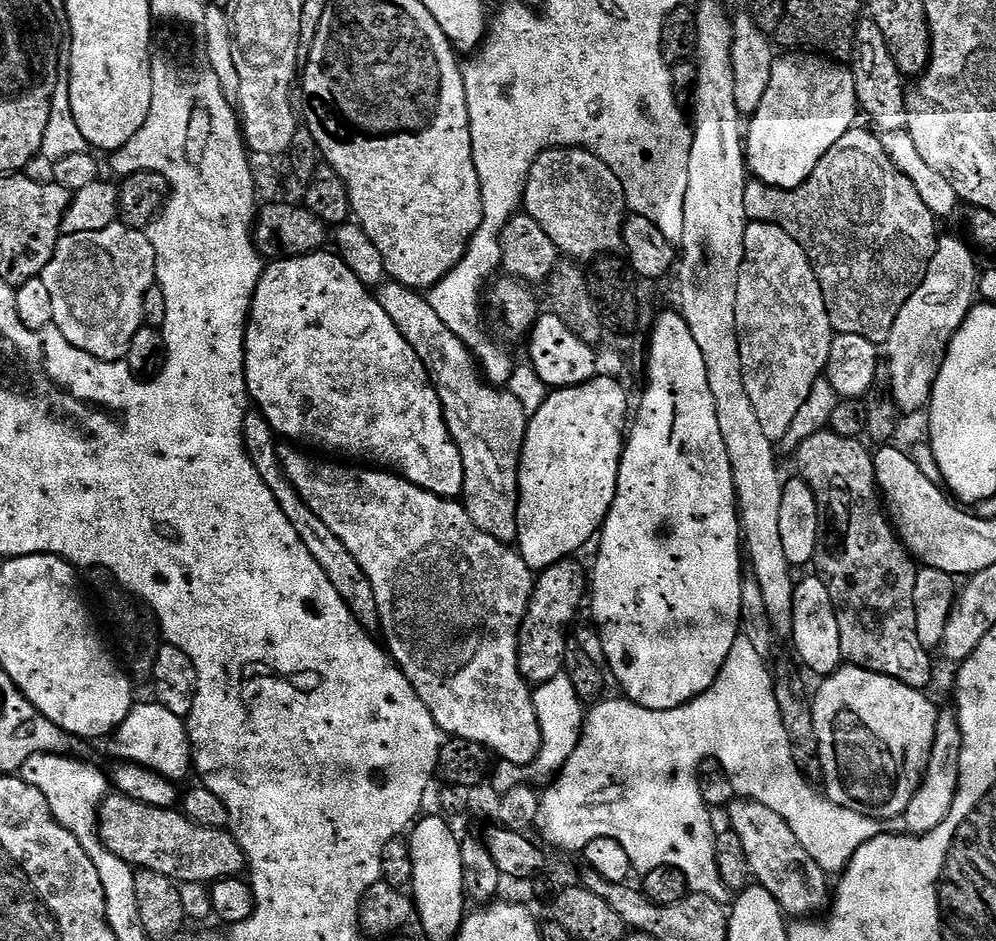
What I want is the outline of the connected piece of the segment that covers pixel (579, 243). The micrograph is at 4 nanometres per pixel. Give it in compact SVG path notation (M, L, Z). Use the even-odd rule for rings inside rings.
M550 148L536 160L532 161L532 169L528 175L528 181L524 184L522 208L523 211L527 212L530 218L534 218L534 222L538 222L542 226L542 230L546 230L546 234L550 234L550 242L554 242L554 246L560 253L577 262L591 262L598 256L616 254L623 249L624 221L626 219L626 213L629 211L629 206L628 203L624 201L622 182L614 174L614 170L610 170L610 166L606 166L606 162L599 160L599 158L597 158L593 152L588 151L587 148Z

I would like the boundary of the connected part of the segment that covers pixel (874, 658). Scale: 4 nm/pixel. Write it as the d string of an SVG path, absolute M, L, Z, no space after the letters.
M825 430L816 432L810 438L806 438L806 442L802 442L802 446L794 453L794 460L800 463L799 475L810 486L810 490L814 490L816 501L818 502L818 510L820 511L820 533L818 534L818 546L816 547L814 564L815 567L820 567L818 569L819 575L823 577L826 586L829 588L830 598L833 600L833 608L836 611L838 622L838 633L841 638L841 654L843 659L851 667L865 668L874 674L882 674L883 676L894 678L911 688L924 690L927 689L927 684L932 680L933 653L922 646L922 642L918 638L918 626L914 623L914 582L916 581L918 564L912 553L905 548L900 537L897 536L896 529L892 527L889 517L882 507L882 497L876 487L874 456L871 451L868 453L862 445L863 443L860 440L842 438L838 434L831 432L831 430Z

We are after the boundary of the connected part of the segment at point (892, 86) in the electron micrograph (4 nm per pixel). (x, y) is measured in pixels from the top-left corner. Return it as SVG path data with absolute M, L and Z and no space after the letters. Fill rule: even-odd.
M871 18L861 19L856 25L856 45L852 48L850 67L854 74L859 111L863 115L865 112L881 133L905 131L908 126L908 98L904 88L906 80L901 76L898 66L894 66L894 58L890 58L882 30L878 30Z

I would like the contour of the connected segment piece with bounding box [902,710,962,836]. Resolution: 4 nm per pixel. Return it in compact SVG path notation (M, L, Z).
M941 711L934 726L934 746L930 750L930 762L926 766L926 774L914 794L910 798L910 806L906 806L903 814L905 829L913 836L924 836L934 826L942 826L946 822L946 814L950 814L950 806L954 806L954 798L960 785L960 763L962 762L962 730L956 721L955 711Z

